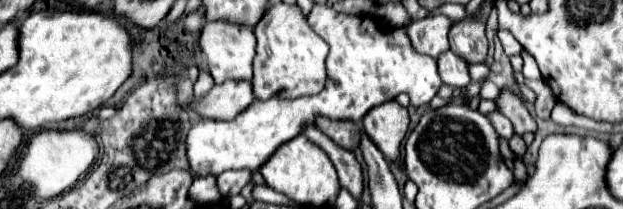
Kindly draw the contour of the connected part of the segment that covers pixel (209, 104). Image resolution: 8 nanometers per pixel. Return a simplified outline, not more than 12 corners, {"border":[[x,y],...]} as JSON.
{"border":[[226,81],[192,101],[206,119],[232,119],[254,101],[250,81]]}

